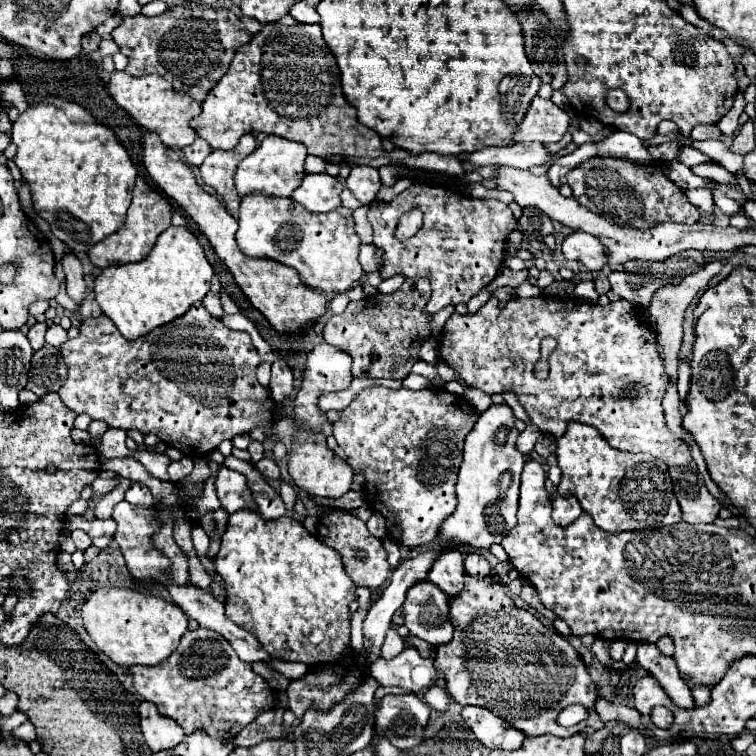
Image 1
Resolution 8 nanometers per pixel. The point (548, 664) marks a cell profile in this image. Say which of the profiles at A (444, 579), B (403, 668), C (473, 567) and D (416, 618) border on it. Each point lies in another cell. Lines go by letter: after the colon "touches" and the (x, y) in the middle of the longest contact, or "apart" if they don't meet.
A: touches (463, 588)
B: touches (435, 666)
C: touches (477, 576)
D: touches (451, 624)

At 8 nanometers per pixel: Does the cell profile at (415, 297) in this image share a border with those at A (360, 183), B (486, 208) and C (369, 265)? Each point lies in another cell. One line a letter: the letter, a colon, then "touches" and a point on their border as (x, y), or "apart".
A: apart
B: touches (430, 287)
C: apart

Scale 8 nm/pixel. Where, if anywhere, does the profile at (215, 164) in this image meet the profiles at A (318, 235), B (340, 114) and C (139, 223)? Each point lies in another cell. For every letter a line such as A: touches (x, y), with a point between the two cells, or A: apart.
A: touches (239, 209)
B: touches (236, 146)
C: apart

